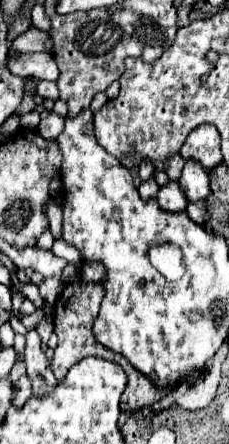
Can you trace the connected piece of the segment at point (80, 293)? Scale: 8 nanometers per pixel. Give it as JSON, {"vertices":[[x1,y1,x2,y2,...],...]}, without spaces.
{"vertices":[[76,277,74,281,70,281,58,301,55,302,55,312,53,311,53,325,56,335,58,335,58,347,56,347,56,353,54,353,54,359,50,361,50,367,54,371,54,377,58,381,62,381,66,377,66,373,70,371,70,367,74,363,78,363,78,359,84,359,84,357,102,357,102,359,108,359,112,363,118,363,124,373,128,375,128,385,124,389,124,395,120,399,120,409,122,411,140,411,142,405,138,403,134,407,134,385,136,385,136,375,134,375,134,367,130,367,130,363,126,363,126,359,122,359,122,355,114,355,112,351,106,351,106,347,102,347,92,333,92,325,94,320,98,316,100,310,101,301,104,297,104,289,98,285,98,283,86,283,82,277]]}

